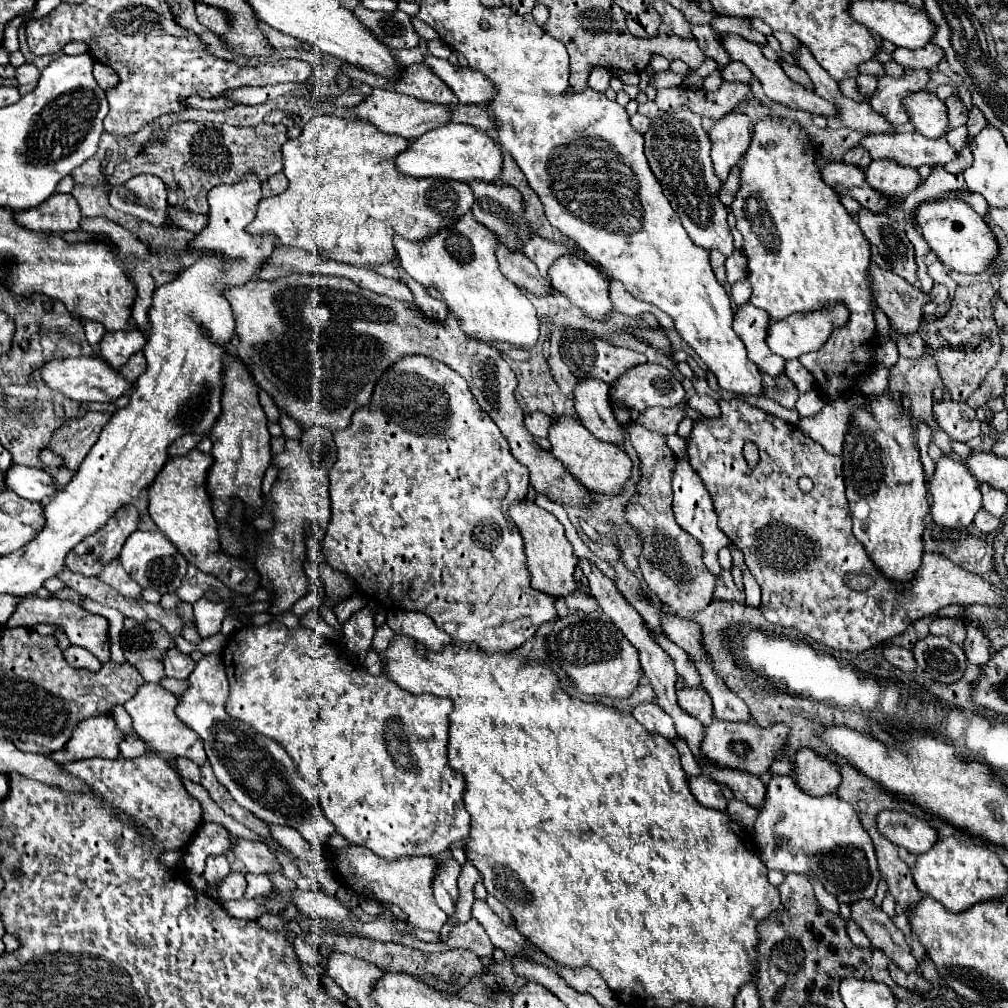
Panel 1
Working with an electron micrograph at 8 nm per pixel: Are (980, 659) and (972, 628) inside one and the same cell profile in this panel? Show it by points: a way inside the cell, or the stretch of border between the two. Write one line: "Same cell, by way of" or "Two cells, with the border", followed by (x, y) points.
Same cell, by way of (976, 644)

